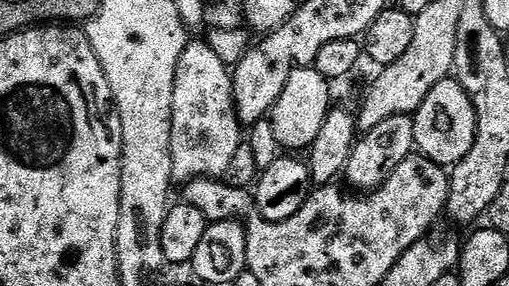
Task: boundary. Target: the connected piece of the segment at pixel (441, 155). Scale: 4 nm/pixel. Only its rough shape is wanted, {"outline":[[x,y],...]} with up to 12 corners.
{"outline":[[449,76],[415,111],[415,150],[454,168],[473,148],[475,109]]}

